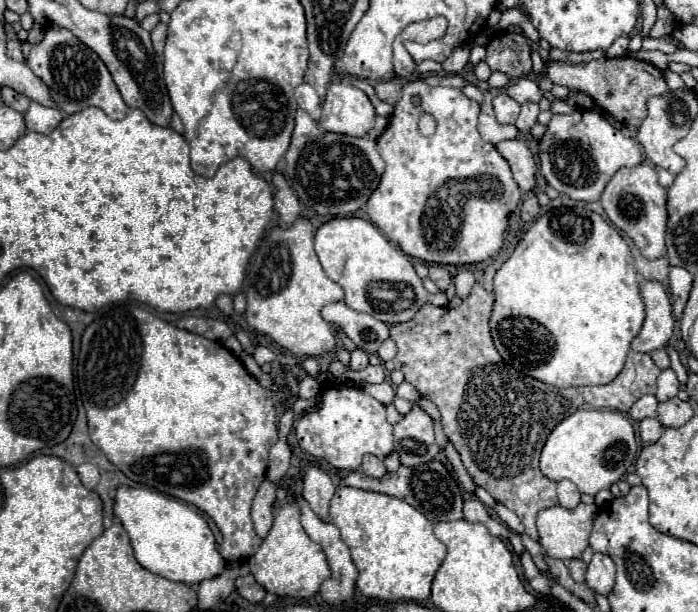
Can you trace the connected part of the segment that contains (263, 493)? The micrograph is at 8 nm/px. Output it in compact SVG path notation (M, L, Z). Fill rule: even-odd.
M264 480L258 488L258 494L252 502L252 522L256 528L256 534L260 538L264 538L270 528L272 528L272 504L276 500L276 484L272 484L270 480Z

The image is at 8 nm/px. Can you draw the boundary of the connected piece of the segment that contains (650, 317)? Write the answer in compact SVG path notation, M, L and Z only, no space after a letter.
M648 280L640 286L640 294L646 306L646 320L640 334L632 342L634 352L654 352L668 346L674 330L670 298L660 282Z

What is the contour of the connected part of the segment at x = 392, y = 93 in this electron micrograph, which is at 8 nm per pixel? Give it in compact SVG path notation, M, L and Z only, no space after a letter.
M396 80L378 82L374 88L376 88L378 98L384 100L384 102L388 102L388 104L396 104L396 102L400 100L400 92L402 92L402 88L400 88L400 84L398 84Z

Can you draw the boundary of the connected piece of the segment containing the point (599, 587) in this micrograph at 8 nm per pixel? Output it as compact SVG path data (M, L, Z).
M594 554L592 562L588 564L588 572L586 572L586 584L596 592L596 594L604 594L608 596L614 588L614 562L610 556L606 554Z

